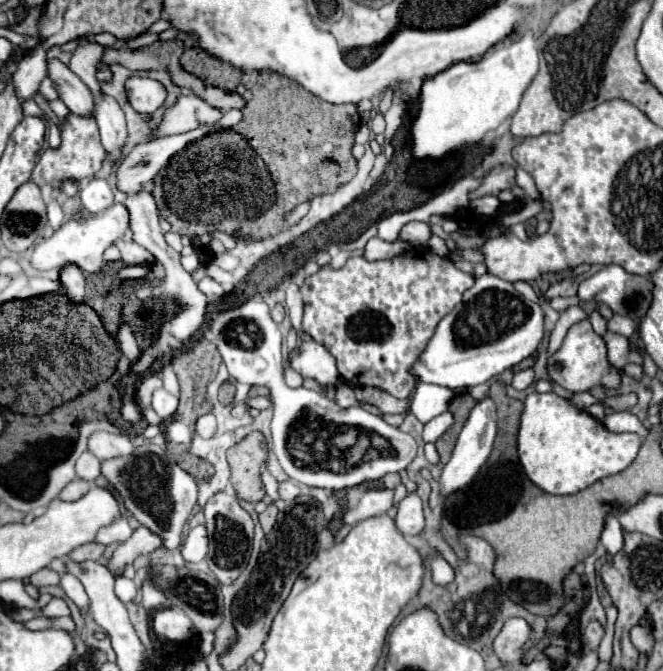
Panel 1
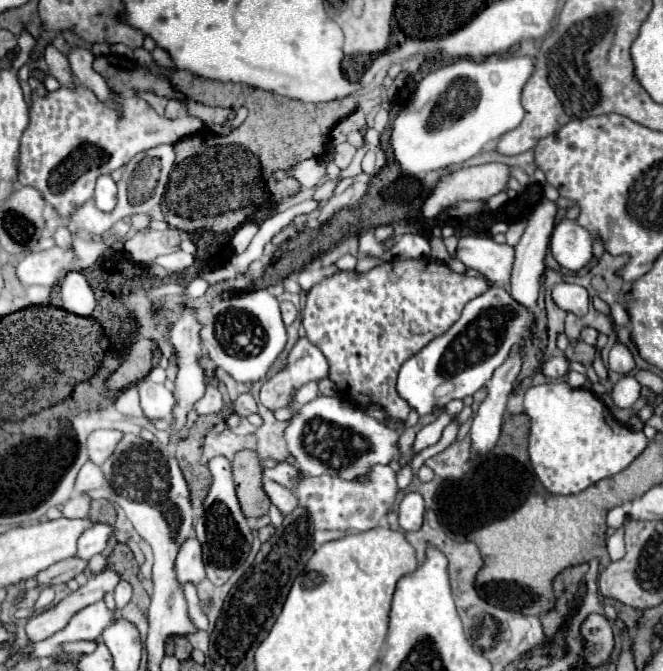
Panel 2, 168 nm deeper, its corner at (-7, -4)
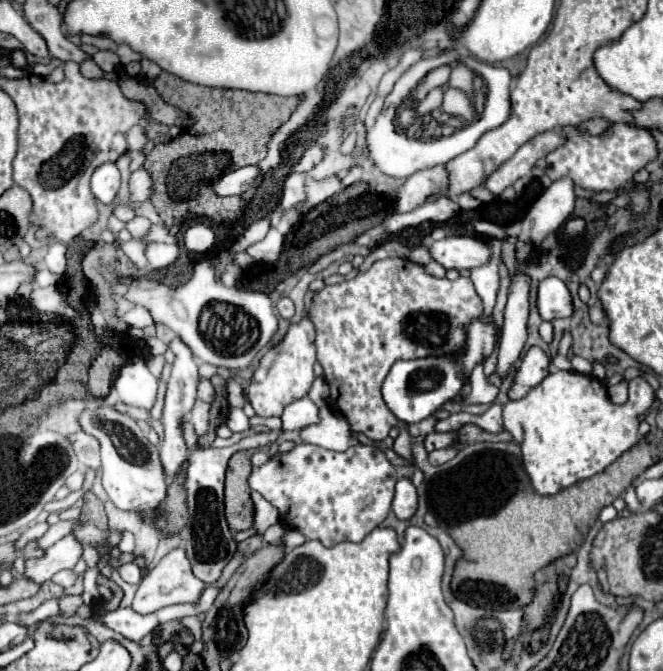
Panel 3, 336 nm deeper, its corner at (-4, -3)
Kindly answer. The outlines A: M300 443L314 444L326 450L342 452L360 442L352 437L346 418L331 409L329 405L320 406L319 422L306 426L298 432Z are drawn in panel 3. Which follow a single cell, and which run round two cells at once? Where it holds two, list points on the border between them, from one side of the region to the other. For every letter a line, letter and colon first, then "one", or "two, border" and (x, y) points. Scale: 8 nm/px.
A: one

